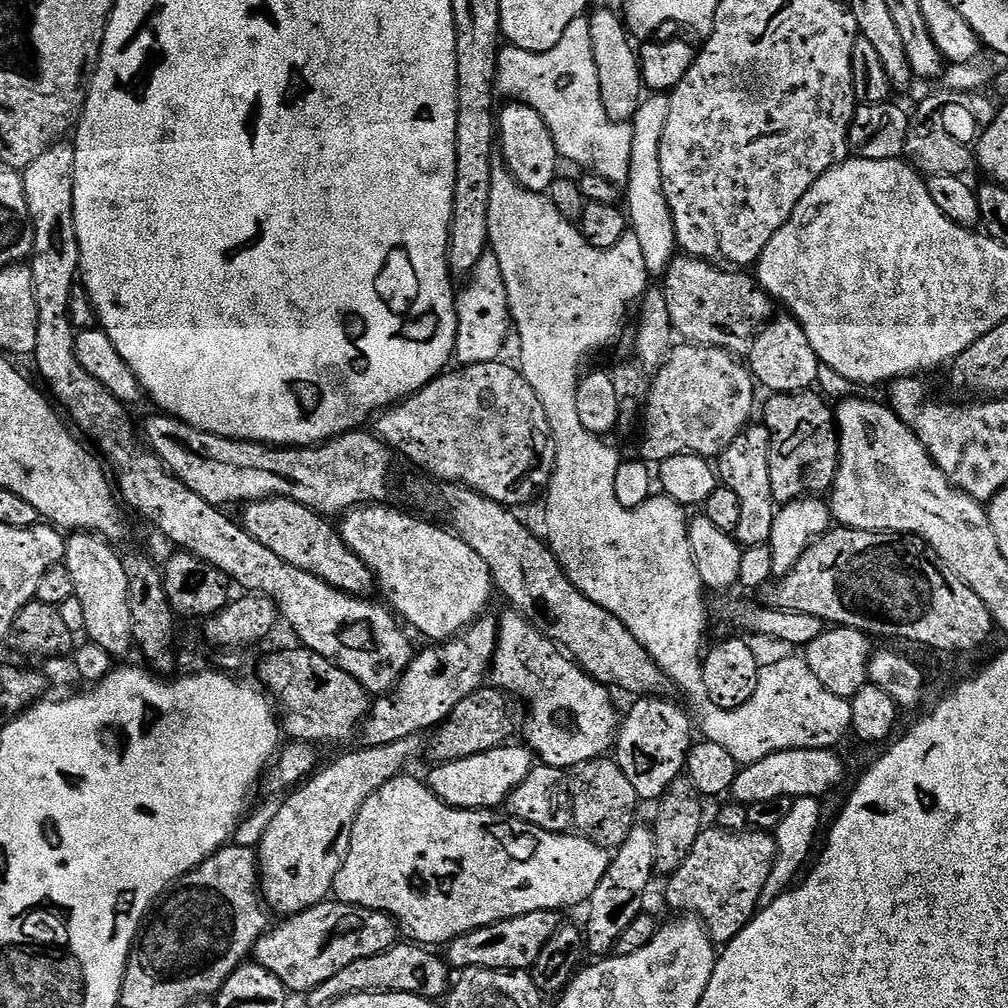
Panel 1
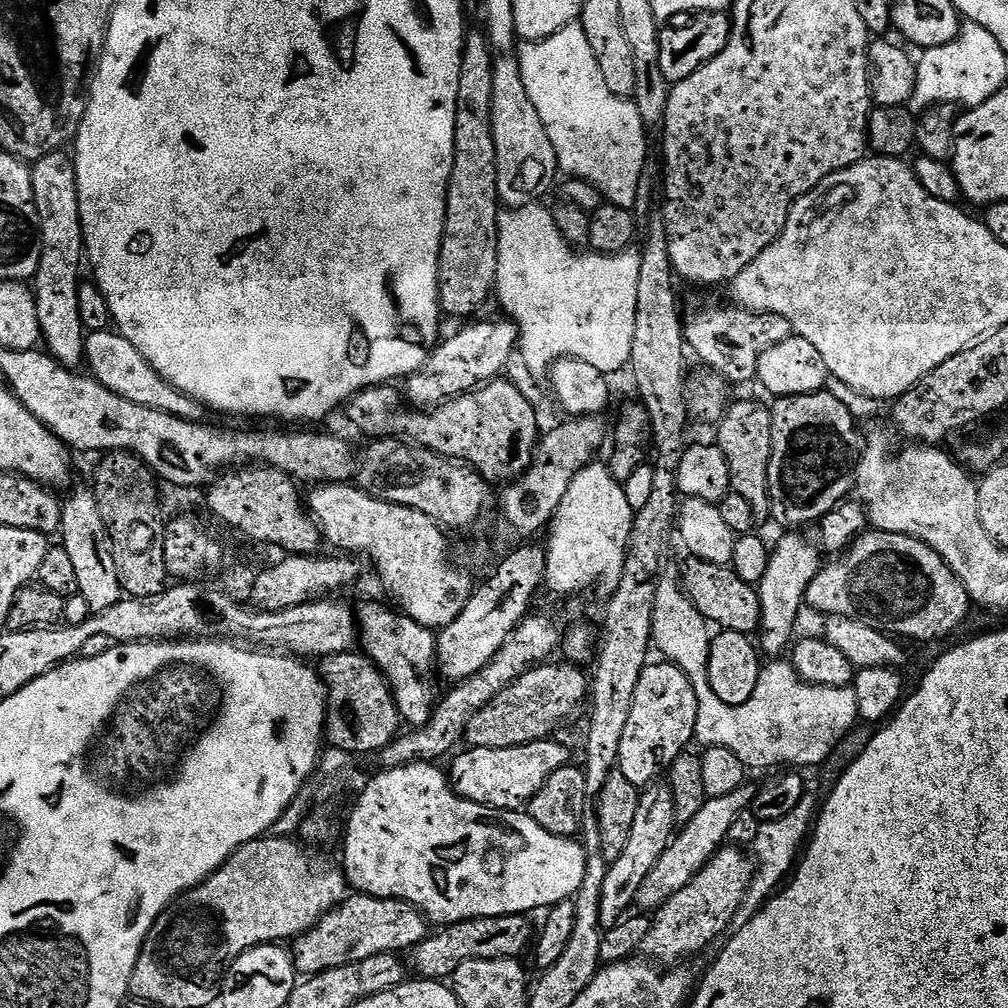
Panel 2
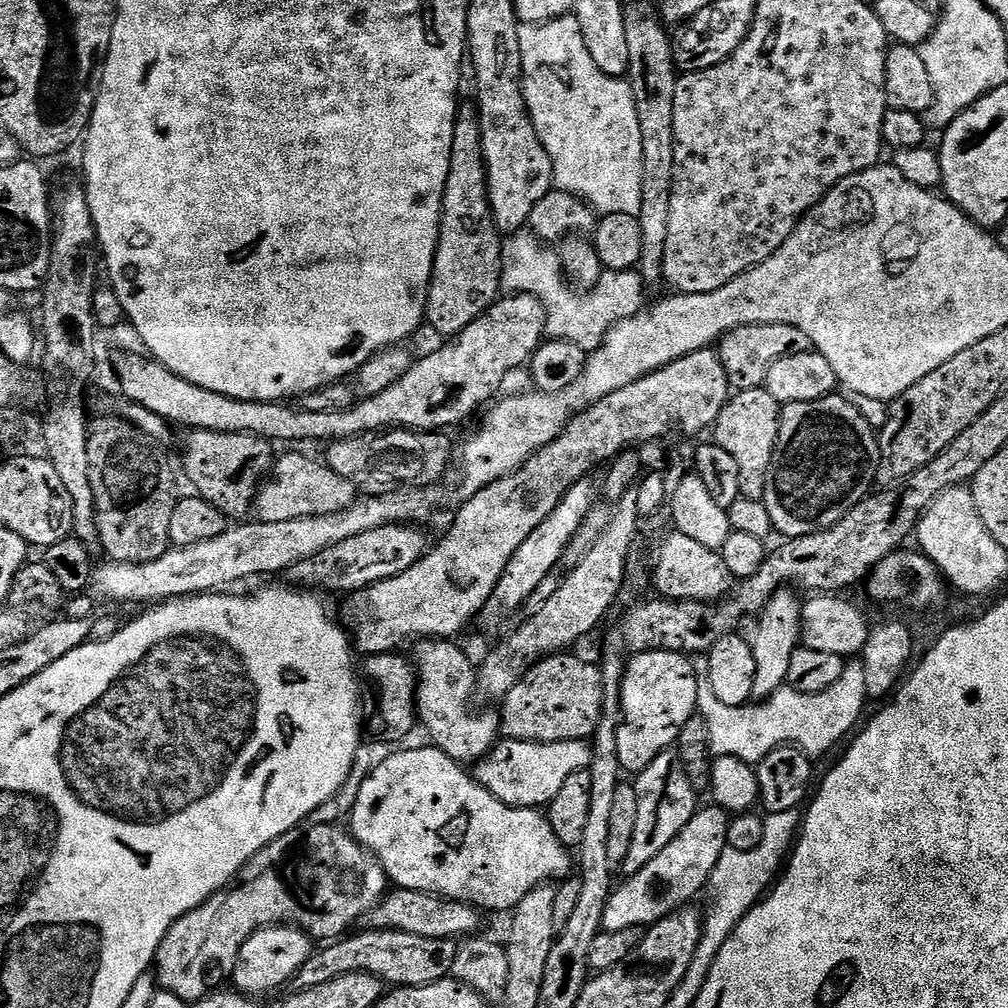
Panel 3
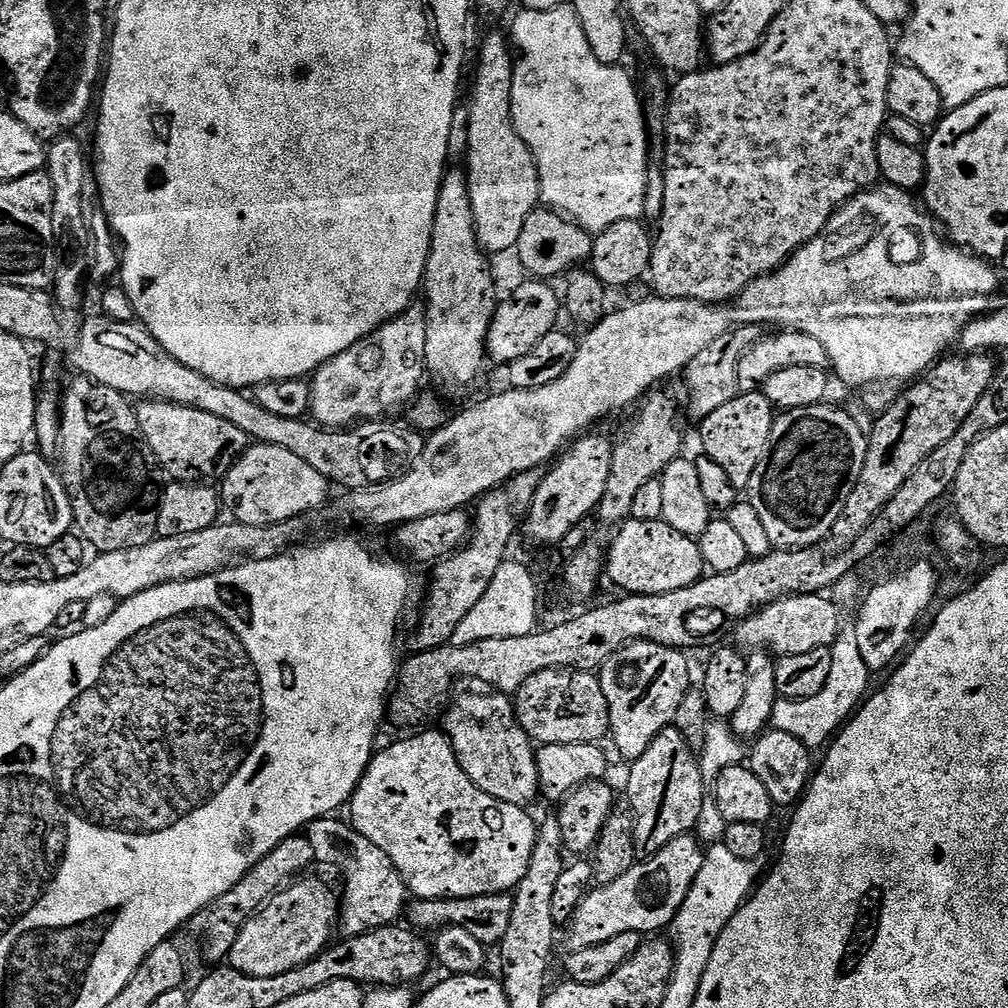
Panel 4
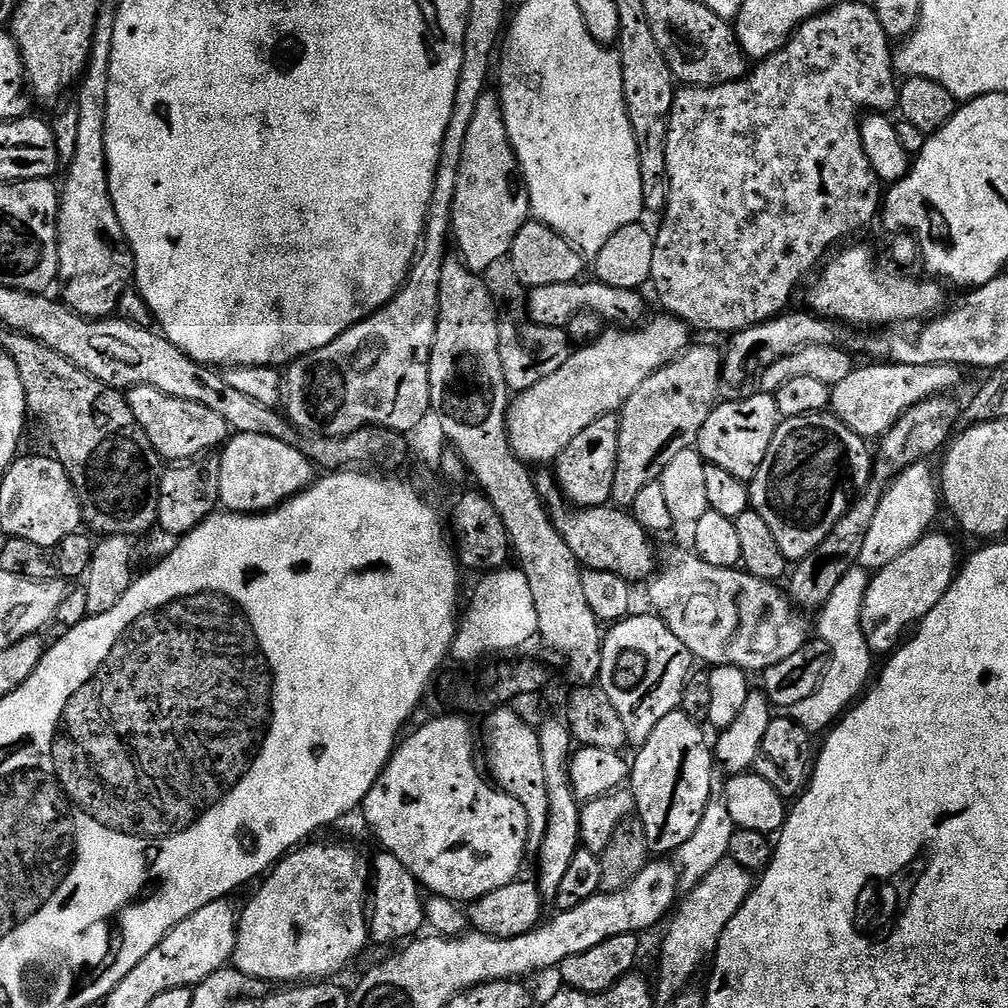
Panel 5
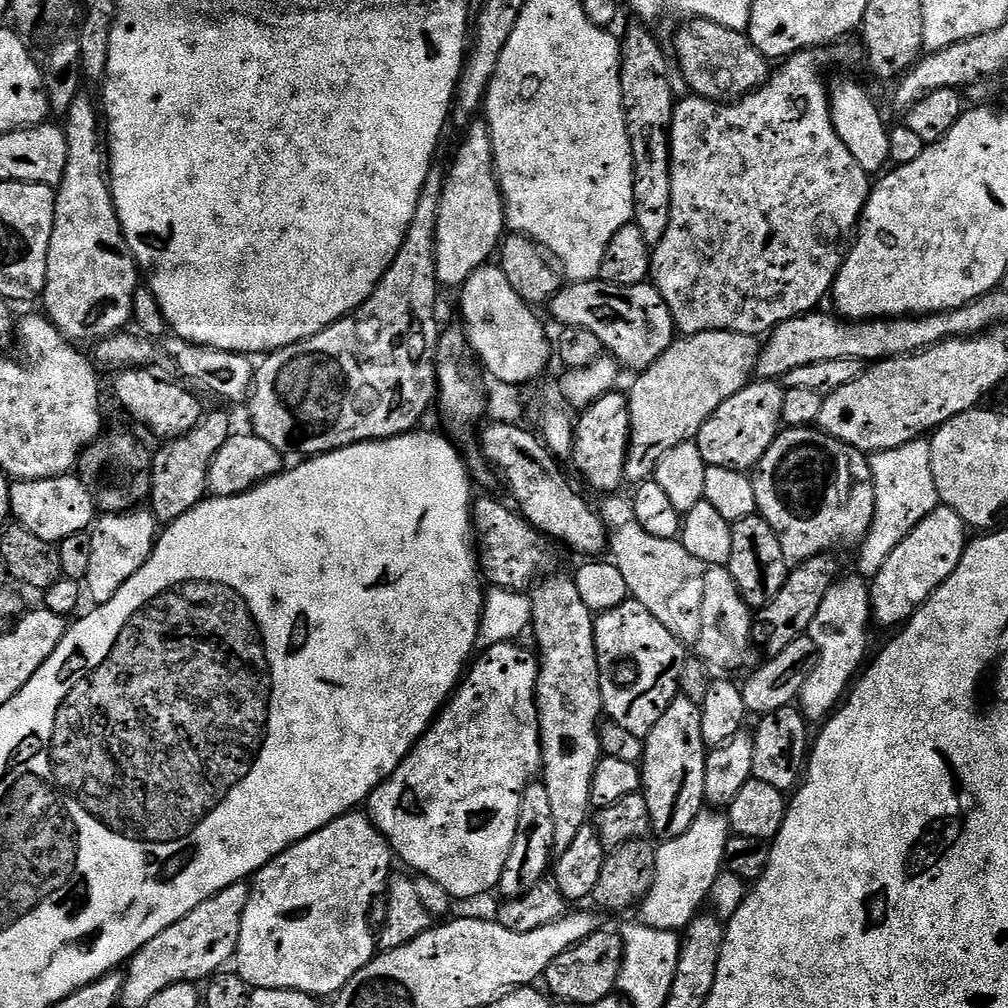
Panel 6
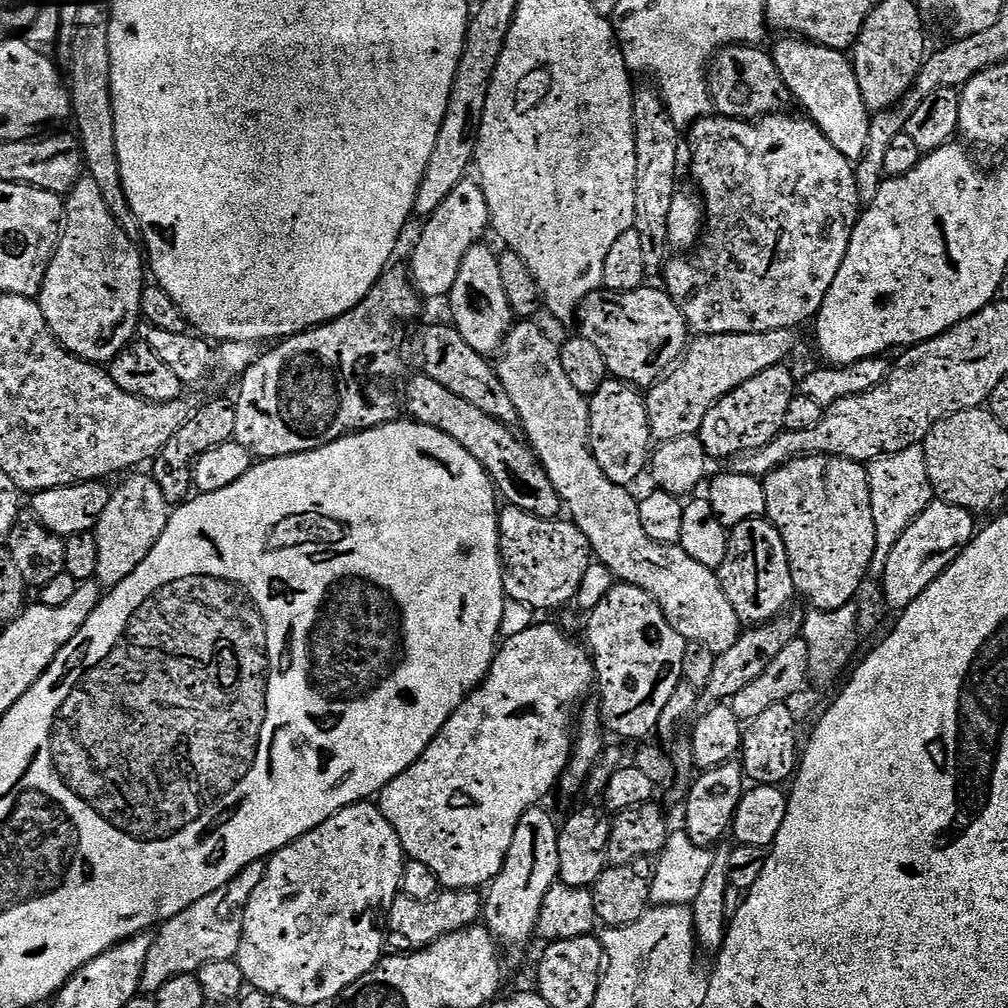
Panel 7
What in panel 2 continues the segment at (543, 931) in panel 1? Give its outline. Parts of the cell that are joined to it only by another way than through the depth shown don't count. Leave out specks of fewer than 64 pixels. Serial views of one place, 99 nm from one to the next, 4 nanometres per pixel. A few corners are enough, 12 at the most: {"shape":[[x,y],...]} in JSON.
{"shape":[[527,915],[464,920],[411,949],[415,975],[447,981],[474,958],[523,957]]}

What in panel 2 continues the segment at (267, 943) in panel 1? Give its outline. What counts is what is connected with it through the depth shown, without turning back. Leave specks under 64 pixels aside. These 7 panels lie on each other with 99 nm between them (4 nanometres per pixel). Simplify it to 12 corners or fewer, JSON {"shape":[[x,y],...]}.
{"shape":[[352,894],[290,951],[307,978],[427,940],[410,902]]}

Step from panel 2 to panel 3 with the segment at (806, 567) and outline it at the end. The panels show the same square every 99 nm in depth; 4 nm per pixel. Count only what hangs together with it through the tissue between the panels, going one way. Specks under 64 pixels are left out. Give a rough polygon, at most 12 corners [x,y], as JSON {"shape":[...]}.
{"shape":[[787,586],[755,617],[757,701],[785,687],[802,600]]}

